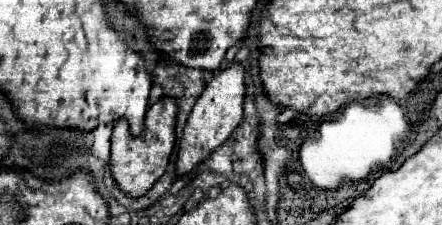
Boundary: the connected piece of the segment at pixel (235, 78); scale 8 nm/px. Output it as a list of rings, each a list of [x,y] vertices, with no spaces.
[[[231,64],[227,70],[217,72],[215,78],[205,86],[205,90],[199,96],[195,108],[191,110],[189,120],[183,130],[183,138],[181,138],[177,162],[175,162],[177,178],[191,176],[191,172],[199,164],[203,164],[215,148],[219,148],[221,144],[225,144],[231,138],[233,130],[243,120],[243,98],[245,98],[245,80],[243,80],[241,64]]]

